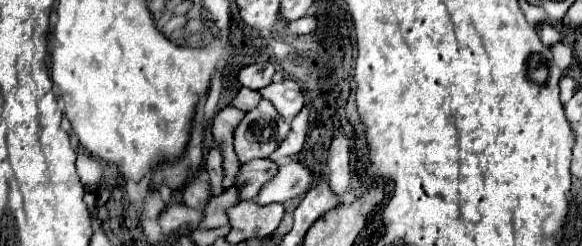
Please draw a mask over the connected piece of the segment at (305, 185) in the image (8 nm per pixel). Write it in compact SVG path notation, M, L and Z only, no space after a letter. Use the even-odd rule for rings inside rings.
M288 162L280 164L278 176L272 178L272 184L266 184L266 188L258 194L258 204L272 204L272 202L288 202L292 198L298 198L310 190L314 184L314 172L300 164L300 162Z

